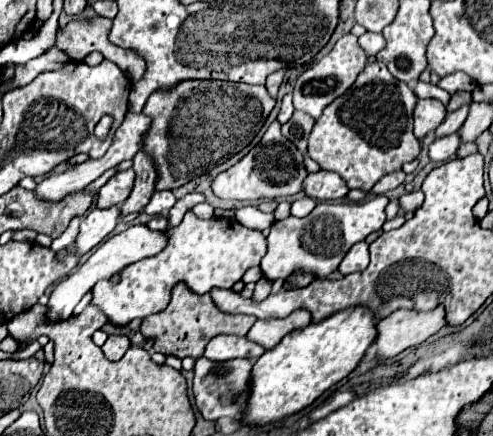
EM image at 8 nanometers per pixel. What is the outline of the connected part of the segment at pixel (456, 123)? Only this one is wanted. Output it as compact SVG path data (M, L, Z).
M460 107L458 111L448 113L448 115L446 115L446 119L436 127L436 131L434 131L434 133L436 133L436 137L446 137L446 135L456 133L456 131L462 127L462 123L464 123L466 113L468 113L468 107Z

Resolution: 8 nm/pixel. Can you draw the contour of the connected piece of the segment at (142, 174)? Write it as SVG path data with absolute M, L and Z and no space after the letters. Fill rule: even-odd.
M138 151L132 161L134 161L132 169L136 173L136 181L134 181L132 193L120 207L122 217L128 213L140 213L148 205L148 201L154 193L154 183L156 183L156 169L144 151Z

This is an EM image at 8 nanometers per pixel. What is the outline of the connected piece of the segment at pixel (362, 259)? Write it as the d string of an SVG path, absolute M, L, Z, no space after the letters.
M358 241L358 245L354 245L354 247L346 253L346 257L344 257L344 261L340 263L338 271L340 271L342 275L350 275L350 273L354 273L354 271L364 271L364 269L368 267L368 261L370 261L368 243L366 243L366 241Z

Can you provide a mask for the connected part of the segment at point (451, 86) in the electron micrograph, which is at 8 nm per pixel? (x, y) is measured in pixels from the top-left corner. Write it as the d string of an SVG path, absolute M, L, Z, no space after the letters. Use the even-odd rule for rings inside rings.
M457 72L454 74L442 77L438 86L450 94L458 91L472 92L476 87L476 83L464 72Z

